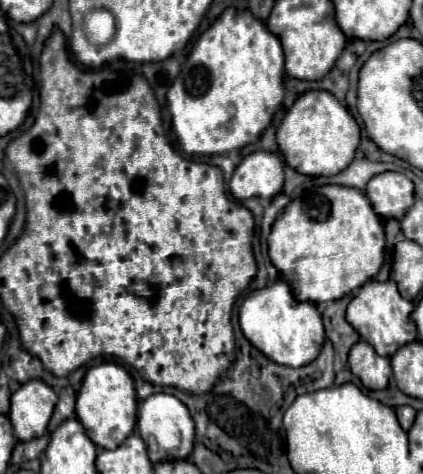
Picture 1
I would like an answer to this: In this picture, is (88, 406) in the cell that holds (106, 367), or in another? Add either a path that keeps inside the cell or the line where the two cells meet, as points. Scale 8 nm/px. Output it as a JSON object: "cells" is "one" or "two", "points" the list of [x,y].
{"cells":"one","points":[[97,391]]}

